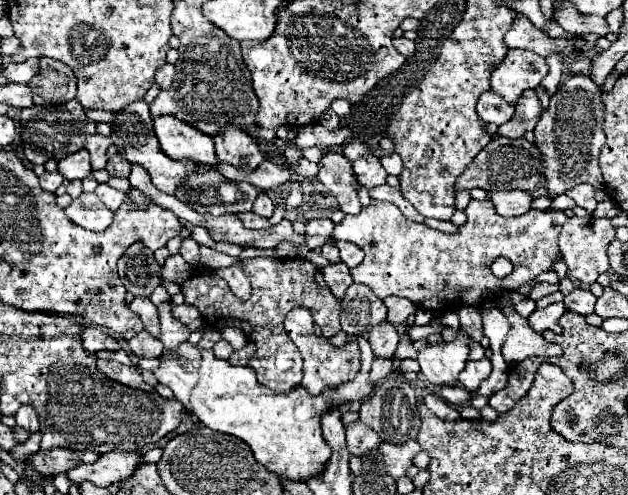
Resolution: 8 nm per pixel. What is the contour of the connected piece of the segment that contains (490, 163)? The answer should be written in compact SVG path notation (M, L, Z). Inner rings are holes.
M496 137L492 139L486 149L474 157L474 161L466 167L466 173L458 177L456 181L456 193L458 191L470 191L474 187L480 187L484 191L510 191L510 189L520 189L520 191L534 191L540 181L542 181L542 159L540 151L536 149L534 143L528 143L526 139L508 139L508 137Z

